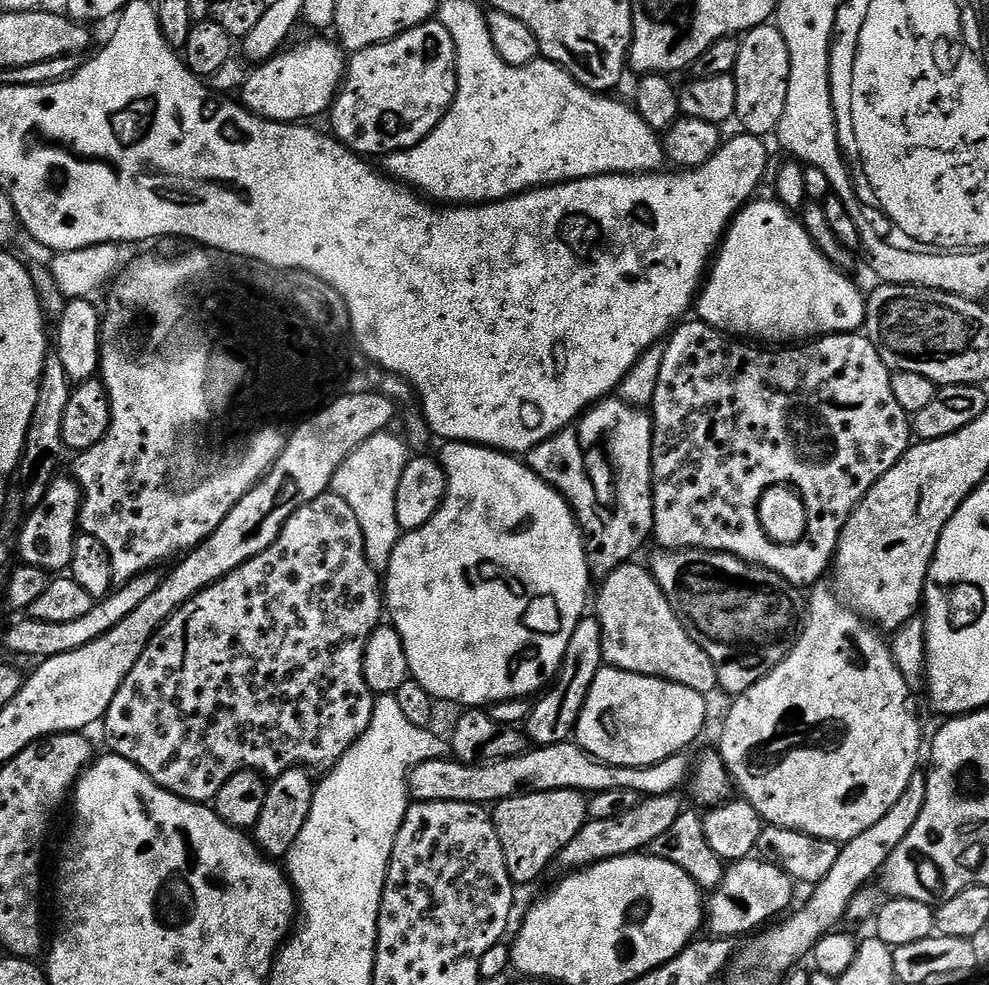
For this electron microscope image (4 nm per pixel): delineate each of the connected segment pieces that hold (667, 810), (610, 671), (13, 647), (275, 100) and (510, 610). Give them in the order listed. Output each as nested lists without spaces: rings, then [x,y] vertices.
[[[679,795],[671,796],[646,796],[639,802],[633,803],[622,814],[605,820],[588,820],[570,838],[570,842],[557,854],[554,864],[561,868],[561,873],[571,874],[579,872],[581,868],[588,868],[603,860],[613,860],[619,856],[630,856],[643,853],[654,842],[654,838],[666,834],[670,826],[679,818],[682,811]]]
[[[602,666],[596,671],[594,682],[588,691],[588,697],[584,699],[584,705],[580,711],[580,716],[576,720],[576,727],[574,729],[575,739],[578,741],[584,751],[589,752],[597,760],[606,764],[616,764],[619,768],[648,768],[651,764],[662,762],[666,758],[683,753],[684,748],[688,748],[700,736],[700,731],[704,728],[704,719],[708,716],[708,704],[705,693],[695,692],[690,690],[690,686],[678,686],[669,680],[663,680],[657,676],[643,676],[642,674],[634,674],[627,672],[621,668],[614,668],[611,666]]]
[[[149,570],[138,574],[132,580],[113,587],[112,591],[102,599],[95,601],[91,610],[87,614],[82,614],[82,618],[74,618],[74,622],[38,622],[31,618],[23,618],[17,624],[12,624],[4,632],[4,648],[8,652],[13,652],[16,656],[29,656],[32,662],[49,660],[58,654],[70,654],[70,650],[78,650],[78,646],[86,646],[102,634],[106,634],[122,622],[122,618],[130,618],[134,614],[134,609],[150,598],[154,590],[158,590],[162,576],[156,570]]]
[[[308,40],[305,44],[294,44],[271,60],[253,67],[256,69],[253,72],[251,69],[245,75],[238,89],[238,100],[249,112],[265,120],[295,124],[311,121],[311,116],[320,116],[323,112],[325,115],[331,109],[346,71],[346,56],[341,45],[336,42],[331,44],[328,40]]]
[[[448,442],[443,445],[440,456],[438,455],[438,463],[444,470],[444,477],[448,479],[448,485],[444,491],[444,501],[440,504],[440,509],[434,513],[430,518],[430,522],[426,522],[420,528],[416,528],[412,532],[404,532],[399,537],[393,552],[390,554],[389,564],[386,569],[386,575],[382,580],[382,600],[386,605],[386,612],[392,615],[390,620],[391,627],[395,628],[398,635],[402,638],[402,646],[406,650],[406,662],[408,663],[408,671],[411,679],[417,680],[423,688],[432,696],[433,701],[440,702],[440,700],[449,700],[452,704],[464,704],[460,706],[467,706],[469,709],[476,710],[481,706],[488,706],[484,704],[496,704],[499,700],[516,700],[519,696],[528,696],[531,692],[539,693],[545,687],[544,676],[547,678],[555,677],[557,670],[560,669],[560,663],[564,660],[566,654],[566,646],[570,642],[570,638],[574,634],[574,630],[578,626],[578,622],[585,615],[584,603],[589,603],[590,592],[588,596],[588,580],[590,581],[590,570],[587,566],[587,560],[584,554],[583,537],[579,525],[576,522],[576,516],[572,513],[572,508],[568,503],[560,497],[558,492],[545,483],[544,480],[538,478],[532,473],[531,468],[523,459],[517,458],[515,455],[498,452],[494,448],[481,448],[479,444],[462,444],[459,442]]]

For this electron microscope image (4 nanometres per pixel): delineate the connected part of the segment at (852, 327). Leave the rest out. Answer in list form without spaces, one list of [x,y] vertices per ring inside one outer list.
[[[760,199],[745,204],[729,224],[695,301],[695,315],[717,332],[768,346],[804,342],[825,334],[856,332],[864,322],[865,293],[860,293],[854,281],[847,280],[823,257],[822,250],[789,209],[775,199]]]

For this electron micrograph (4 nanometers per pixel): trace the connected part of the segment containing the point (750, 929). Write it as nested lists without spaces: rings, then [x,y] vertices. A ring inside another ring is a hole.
[[[759,858],[729,863],[719,884],[707,893],[706,928],[716,938],[747,937],[775,921],[785,911],[783,908],[792,900],[792,888],[794,881],[785,872]]]

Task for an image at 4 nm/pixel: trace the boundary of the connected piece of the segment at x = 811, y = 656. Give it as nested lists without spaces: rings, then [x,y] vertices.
[[[820,587],[811,589],[813,592],[808,600],[808,613],[805,616],[803,613],[798,635],[786,655],[757,684],[750,686],[750,690],[741,692],[731,701],[732,709],[724,720],[718,751],[735,791],[747,800],[748,805],[760,815],[765,825],[794,830],[843,846],[848,841],[858,838],[862,830],[870,830],[874,822],[886,818],[886,814],[890,814],[890,806],[894,806],[894,802],[902,798],[902,794],[917,775],[916,763],[920,760],[920,720],[916,717],[916,704],[912,701],[914,692],[908,688],[906,679],[902,678],[898,666],[895,665],[889,641],[867,620],[850,611],[831,587]]]

